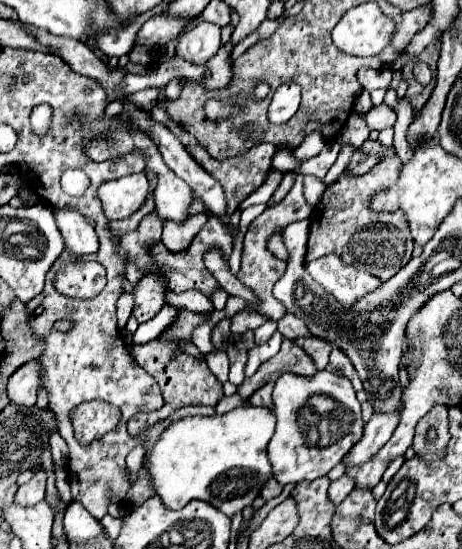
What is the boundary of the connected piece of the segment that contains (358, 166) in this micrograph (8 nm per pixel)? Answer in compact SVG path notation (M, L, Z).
M356 149L356 153L352 155L352 161L348 165L348 171L352 175L364 175L366 171L370 171L376 165L378 157L376 155L364 155L360 149Z

